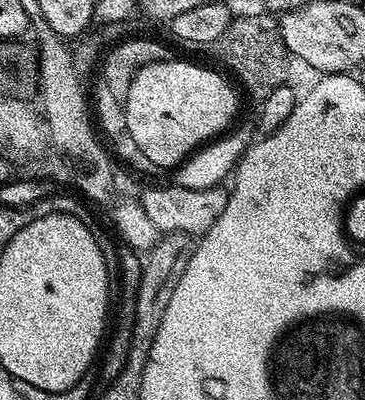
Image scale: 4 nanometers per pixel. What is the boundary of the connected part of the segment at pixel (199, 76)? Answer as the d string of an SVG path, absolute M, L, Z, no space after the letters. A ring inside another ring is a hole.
M179 58L138 70L122 101L126 126L139 152L152 166L170 170L193 150L219 137L236 112L236 92L218 73Z

